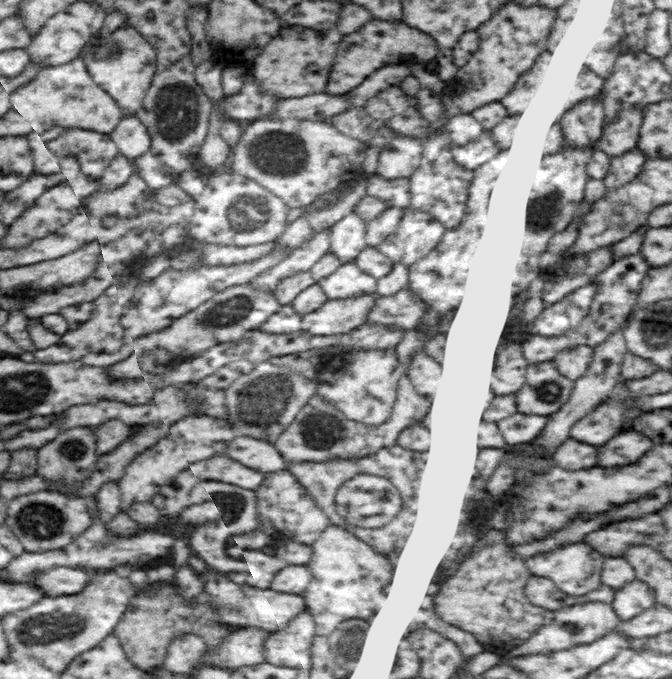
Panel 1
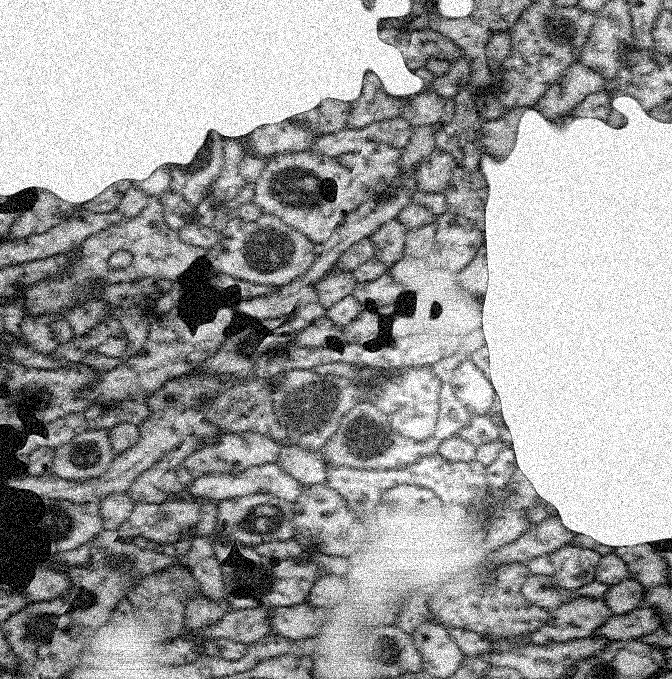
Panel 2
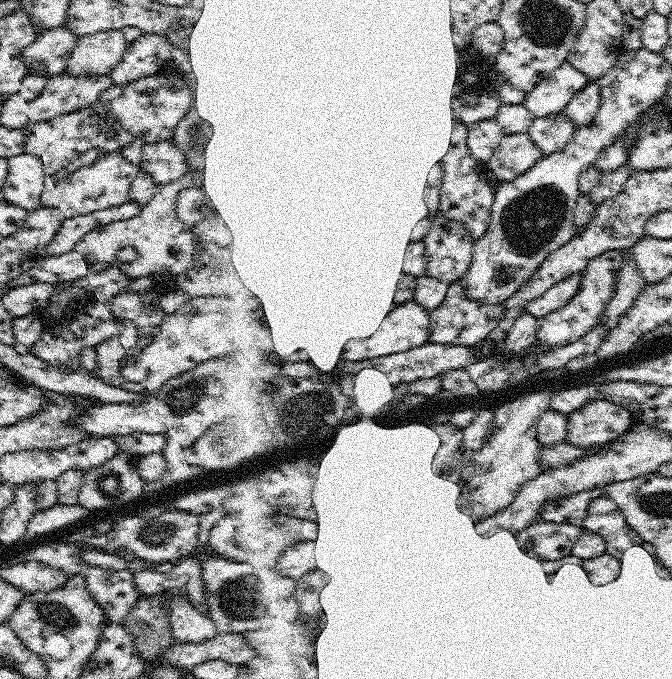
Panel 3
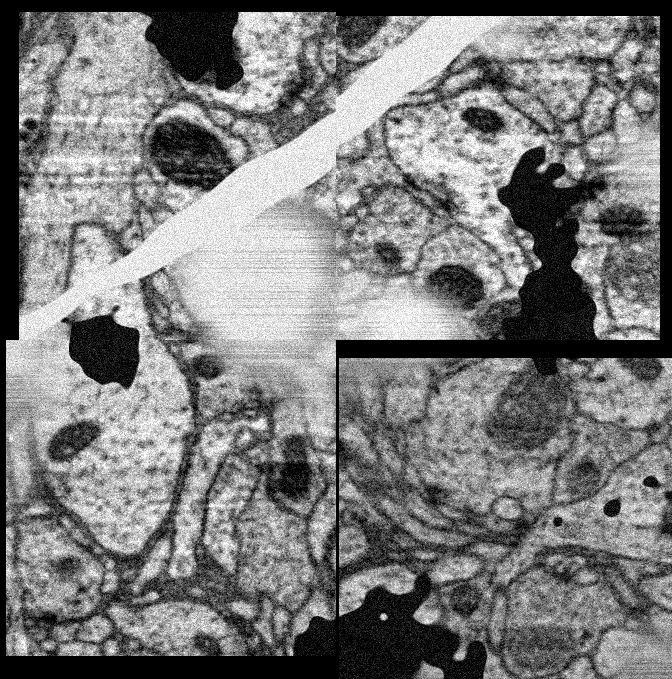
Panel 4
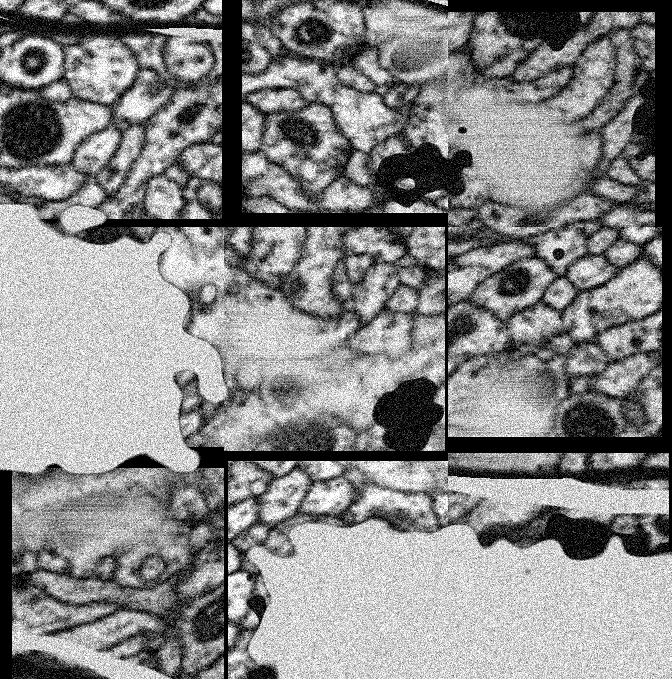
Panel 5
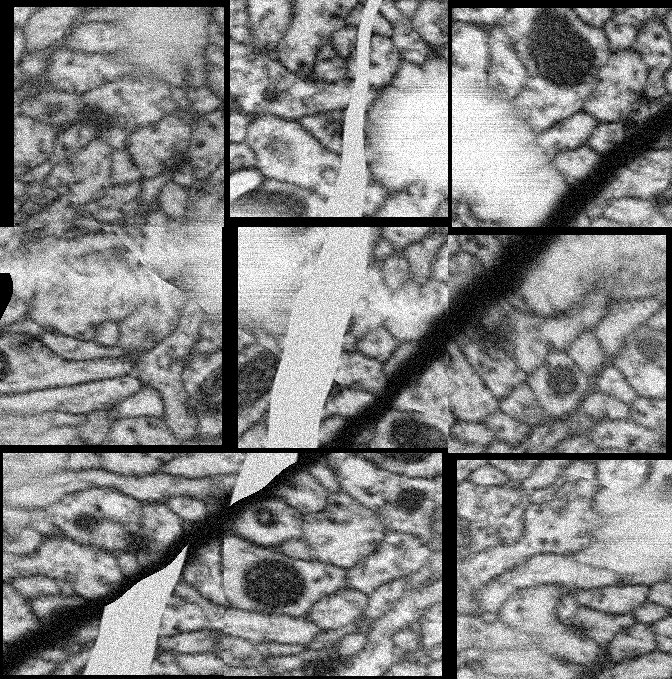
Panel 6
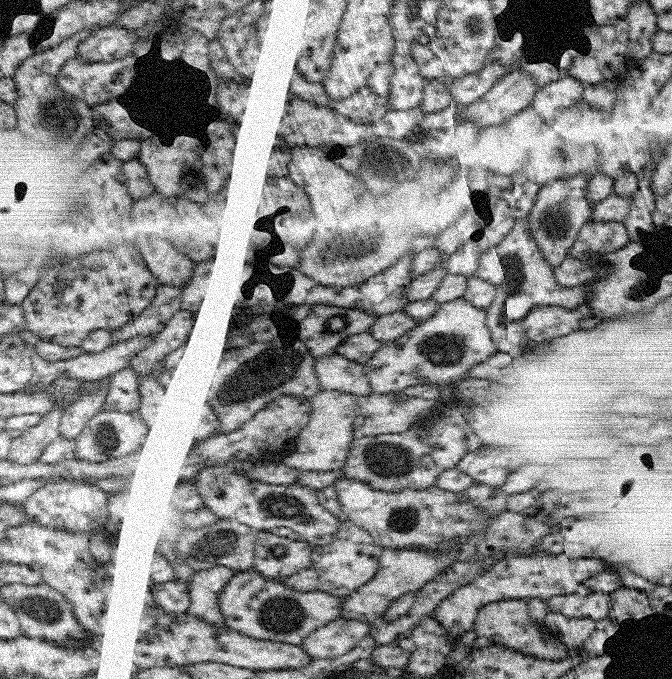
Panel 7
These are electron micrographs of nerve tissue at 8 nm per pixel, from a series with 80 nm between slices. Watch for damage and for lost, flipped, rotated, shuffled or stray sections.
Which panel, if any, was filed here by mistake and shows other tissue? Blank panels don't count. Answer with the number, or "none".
4

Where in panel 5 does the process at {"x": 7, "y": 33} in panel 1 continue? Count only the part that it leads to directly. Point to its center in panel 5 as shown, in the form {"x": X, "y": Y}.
{"x": 282, "y": 498}

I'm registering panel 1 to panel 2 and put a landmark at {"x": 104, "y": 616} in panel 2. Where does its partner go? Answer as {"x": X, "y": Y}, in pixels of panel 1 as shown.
{"x": 88, "y": 644}

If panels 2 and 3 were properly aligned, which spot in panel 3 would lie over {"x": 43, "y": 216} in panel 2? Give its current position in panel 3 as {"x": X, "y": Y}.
{"x": 63, "y": 240}

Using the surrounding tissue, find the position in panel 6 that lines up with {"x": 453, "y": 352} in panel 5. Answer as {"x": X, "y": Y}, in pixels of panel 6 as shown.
{"x": 263, "y": 398}

